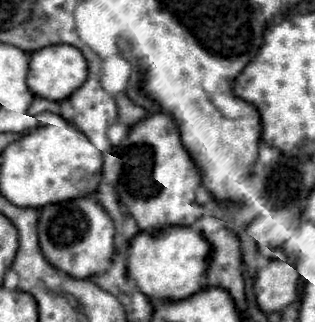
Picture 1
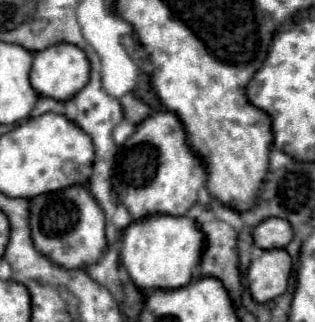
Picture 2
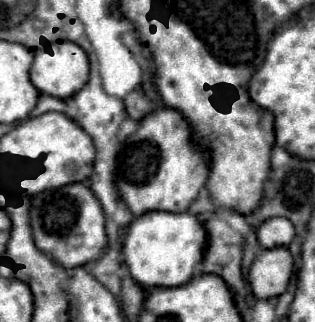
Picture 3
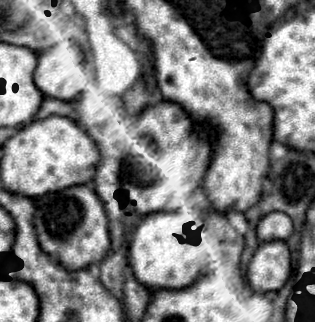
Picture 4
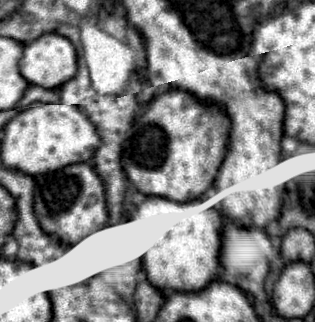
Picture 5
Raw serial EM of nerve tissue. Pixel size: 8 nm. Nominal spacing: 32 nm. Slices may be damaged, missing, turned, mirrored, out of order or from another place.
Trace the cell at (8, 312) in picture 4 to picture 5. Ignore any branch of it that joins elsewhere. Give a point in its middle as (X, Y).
(18, 312)

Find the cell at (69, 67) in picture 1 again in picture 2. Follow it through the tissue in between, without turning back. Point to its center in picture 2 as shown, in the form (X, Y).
(62, 71)

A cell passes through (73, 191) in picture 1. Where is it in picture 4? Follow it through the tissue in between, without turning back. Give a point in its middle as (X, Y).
(49, 155)

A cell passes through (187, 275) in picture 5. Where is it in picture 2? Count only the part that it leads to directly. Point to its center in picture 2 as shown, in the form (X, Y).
(159, 253)

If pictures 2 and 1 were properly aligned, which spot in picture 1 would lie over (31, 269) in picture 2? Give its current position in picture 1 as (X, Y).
(40, 277)

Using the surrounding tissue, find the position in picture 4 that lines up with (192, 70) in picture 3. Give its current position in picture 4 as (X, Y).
(189, 66)

